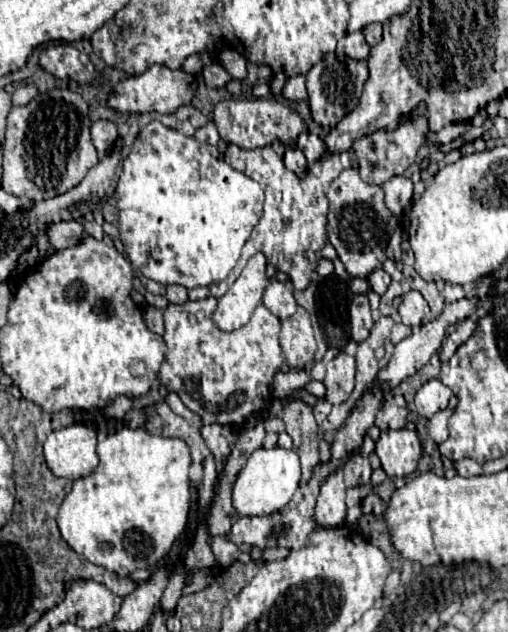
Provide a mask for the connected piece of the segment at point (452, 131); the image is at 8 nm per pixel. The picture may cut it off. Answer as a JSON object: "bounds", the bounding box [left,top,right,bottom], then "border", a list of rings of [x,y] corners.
{"bounds":[426,122,470,146],"border":[[[462,122],[462,124],[448,124],[448,126],[444,126],[440,132],[436,132],[436,134],[434,134],[434,132],[428,132],[426,138],[428,138],[428,142],[434,144],[434,146],[450,144],[452,140],[464,136],[464,134],[468,132],[468,128],[470,128],[468,122]]]}

